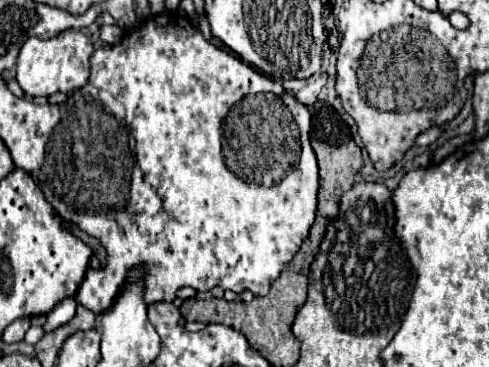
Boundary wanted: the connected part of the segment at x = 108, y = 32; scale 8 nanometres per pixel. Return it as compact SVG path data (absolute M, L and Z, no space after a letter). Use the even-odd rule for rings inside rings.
M101 25L99 33L101 33L101 41L105 41L109 45L119 43L119 39L123 37L123 31L117 25Z

